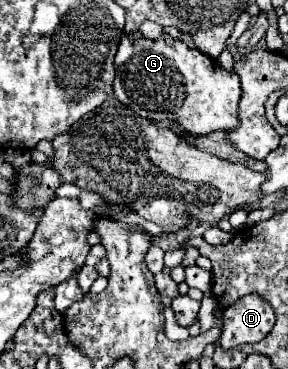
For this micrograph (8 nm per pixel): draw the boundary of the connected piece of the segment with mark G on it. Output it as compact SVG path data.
M140 32L126 34L120 40L116 56L114 96L150 120L174 120L186 132L204 136L212 132L228 132L238 124L240 78L226 72L220 64L202 52L188 48L182 40L168 34L150 40Z

